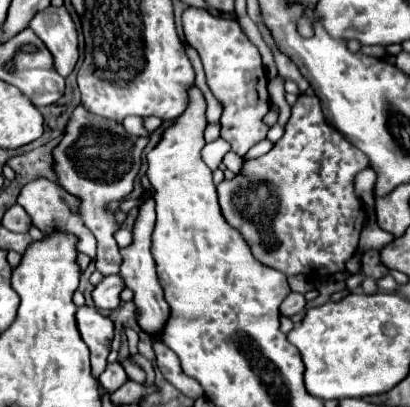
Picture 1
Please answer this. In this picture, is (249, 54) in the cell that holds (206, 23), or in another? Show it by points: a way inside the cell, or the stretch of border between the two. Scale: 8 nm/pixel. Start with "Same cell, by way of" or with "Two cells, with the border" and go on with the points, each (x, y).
Same cell, by way of (225, 42)

